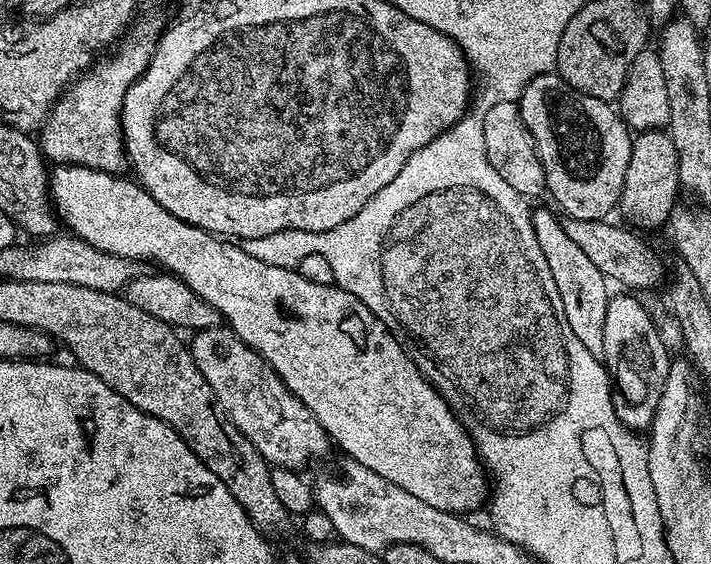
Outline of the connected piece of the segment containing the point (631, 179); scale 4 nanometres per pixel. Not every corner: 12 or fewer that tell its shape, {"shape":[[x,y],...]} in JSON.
{"shape":[[667,131],[633,137],[618,205],[663,227],[680,194]]}

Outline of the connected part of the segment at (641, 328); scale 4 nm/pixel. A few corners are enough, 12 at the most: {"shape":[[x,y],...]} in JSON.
{"shape":[[613,295],[604,354],[616,417],[652,425],[670,363],[657,321]]}

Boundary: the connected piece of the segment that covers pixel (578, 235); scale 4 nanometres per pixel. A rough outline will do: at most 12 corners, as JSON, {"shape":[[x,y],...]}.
{"shape":[[563,221],[566,234],[625,289],[652,288],[660,264],[632,232]]}

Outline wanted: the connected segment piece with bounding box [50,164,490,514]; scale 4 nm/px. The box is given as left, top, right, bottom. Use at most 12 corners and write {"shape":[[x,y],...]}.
{"shape":[[61,164],[67,231],[218,309],[349,461],[457,514],[476,443],[354,294],[135,179]]}

